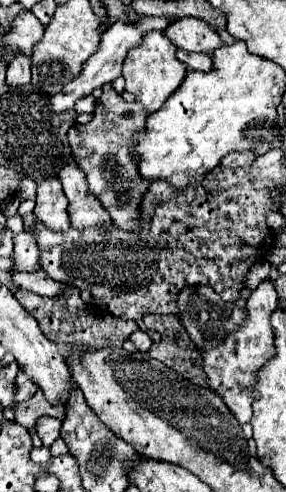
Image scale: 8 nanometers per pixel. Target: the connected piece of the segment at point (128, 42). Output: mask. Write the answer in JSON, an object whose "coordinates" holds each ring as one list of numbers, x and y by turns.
{"coordinates":[[141,17,137,23,113,23,101,37,101,43,99,43,99,49,87,59,87,63,83,65,83,71,77,79,69,81,61,93,53,95,51,97,51,107,55,113,63,113,63,111,69,111,73,109,75,101,81,99,81,97,87,97,91,95,95,89,99,89,101,85,105,83,111,83,115,81,119,75,121,75,121,65,123,65,123,59,127,55,129,49,137,47,137,43,141,43,143,35,147,35,149,31,163,31,167,29,169,25,169,19,153,19,153,17]]}

